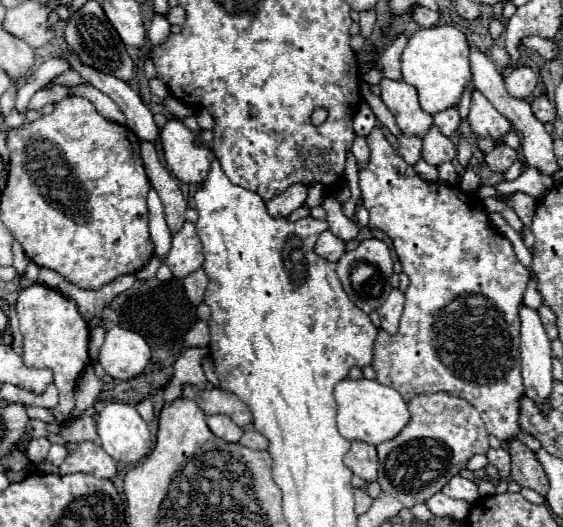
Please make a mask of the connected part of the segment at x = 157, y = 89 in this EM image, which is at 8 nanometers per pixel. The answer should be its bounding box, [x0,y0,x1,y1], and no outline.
[149,78,170,100]

